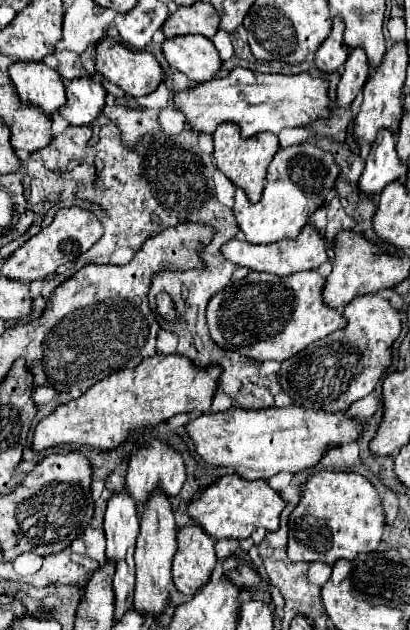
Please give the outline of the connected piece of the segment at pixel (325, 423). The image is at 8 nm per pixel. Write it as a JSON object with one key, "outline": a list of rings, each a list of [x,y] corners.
{"outline":[[[301,406],[287,408],[261,408],[243,410],[231,408],[217,414],[201,414],[185,424],[189,438],[195,444],[197,454],[213,466],[235,470],[241,478],[259,480],[271,478],[277,472],[301,472],[313,468],[327,446],[355,442],[363,432],[363,422],[353,422],[343,412],[315,412]]]}

